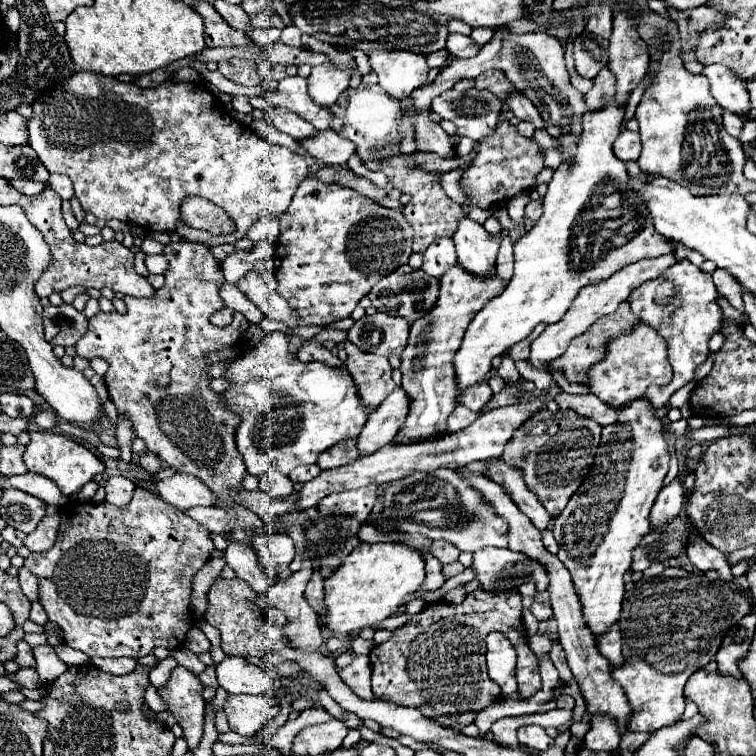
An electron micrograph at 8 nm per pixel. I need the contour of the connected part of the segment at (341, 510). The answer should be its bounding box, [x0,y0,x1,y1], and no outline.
[316,484,376,522]

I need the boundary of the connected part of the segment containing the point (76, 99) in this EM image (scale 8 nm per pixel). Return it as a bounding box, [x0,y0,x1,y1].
[26,72,310,248]

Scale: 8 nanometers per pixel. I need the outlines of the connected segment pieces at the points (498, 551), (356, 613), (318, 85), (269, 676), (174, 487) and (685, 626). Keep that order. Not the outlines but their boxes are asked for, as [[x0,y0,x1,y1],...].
[[472,548,548,592],[324,542,424,634],[308,64,350,108],[216,656,278,694],[156,474,216,510],[612,574,754,732]]

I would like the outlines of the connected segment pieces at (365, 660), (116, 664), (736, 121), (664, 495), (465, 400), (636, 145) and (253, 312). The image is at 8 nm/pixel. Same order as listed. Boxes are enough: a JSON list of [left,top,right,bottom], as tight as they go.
[[336,656,374,700],[90,658,136,674],[724,112,744,138],[650,476,684,528],[460,382,492,412],[614,130,640,162],[220,282,264,324]]

